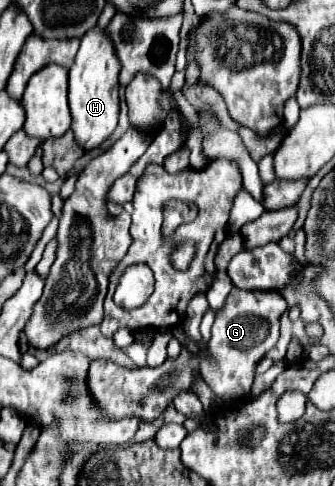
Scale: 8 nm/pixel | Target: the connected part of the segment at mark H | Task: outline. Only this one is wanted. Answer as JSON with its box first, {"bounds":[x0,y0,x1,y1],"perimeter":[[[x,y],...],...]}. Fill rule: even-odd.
{"bounds":[68,27,118,151],"perimeter":[[[94,27],[80,39],[80,49],[74,65],[68,71],[68,103],[72,111],[72,131],[76,143],[84,151],[100,147],[118,125],[118,57],[106,31]]]}

